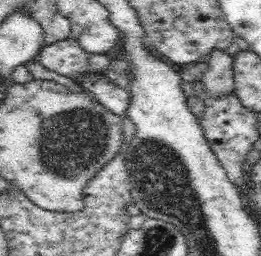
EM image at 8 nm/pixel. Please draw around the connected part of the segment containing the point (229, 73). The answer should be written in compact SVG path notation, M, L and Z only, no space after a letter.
M214 49L206 58L209 67L201 80L205 90L212 97L221 97L235 90L233 57L225 50Z

